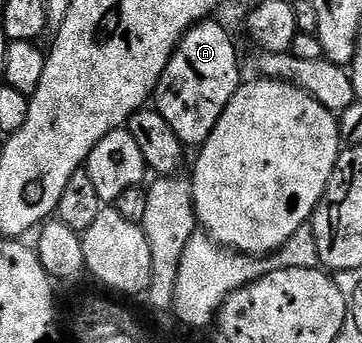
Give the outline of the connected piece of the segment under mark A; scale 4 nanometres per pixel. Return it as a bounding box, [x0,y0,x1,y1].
[153,20,245,148]

